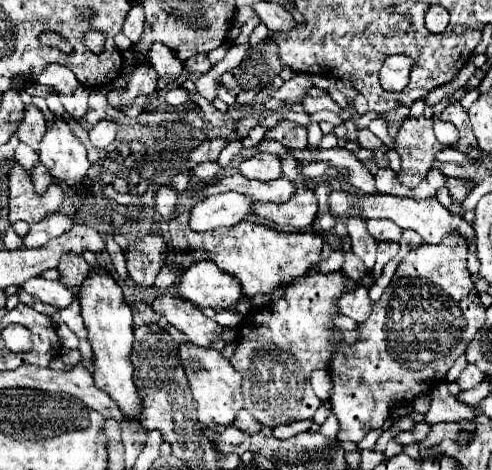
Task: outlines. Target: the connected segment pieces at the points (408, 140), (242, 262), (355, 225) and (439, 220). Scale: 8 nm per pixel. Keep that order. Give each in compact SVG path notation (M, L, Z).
M409 118L403 122L397 138L395 150L399 152L403 166L399 172L399 182L415 188L429 168L435 164L435 154L447 146L439 144L433 134L433 120L427 118Z
M239 222L237 226L231 226L227 230L215 230L207 232L203 236L203 242L197 244L195 254L183 254L181 258L175 258L177 264L187 268L193 262L199 260L213 260L221 270L227 270L229 274L235 274L241 280L243 294L255 296L257 292L275 292L277 288L287 288L293 284L295 278L309 274L311 266L321 262L321 248L323 238L317 234L295 234L295 232L277 232L263 224L251 224L251 222Z
M349 218L347 222L349 238L351 238L351 252L363 260L363 264L373 270L375 254L377 254L377 242L371 238L371 234L365 228L365 220L361 218Z
M335 190L329 196L329 208L331 208L333 214L337 214L337 218L345 216L345 212L349 208L359 208L365 218L389 218L389 220L393 220L403 230L407 230L407 228L415 230L427 244L437 244L449 232L457 232L457 234L461 234L467 240L475 238L475 230L463 218L451 216L449 210L445 206L441 206L435 198L413 200L413 198L399 198L399 196L391 196L391 194L375 194L375 196L355 198L355 196L351 196L351 194L343 192L343 190Z

